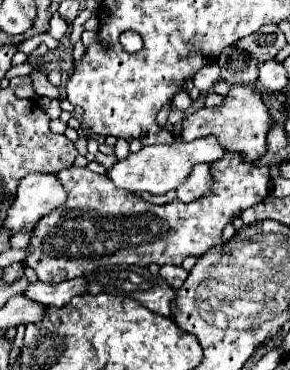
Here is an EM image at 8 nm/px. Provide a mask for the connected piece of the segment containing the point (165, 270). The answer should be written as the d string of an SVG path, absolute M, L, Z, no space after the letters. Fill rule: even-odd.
M163 265L159 275L167 279L167 283L171 283L171 287L175 289L179 289L187 279L187 271L183 269L183 265Z

